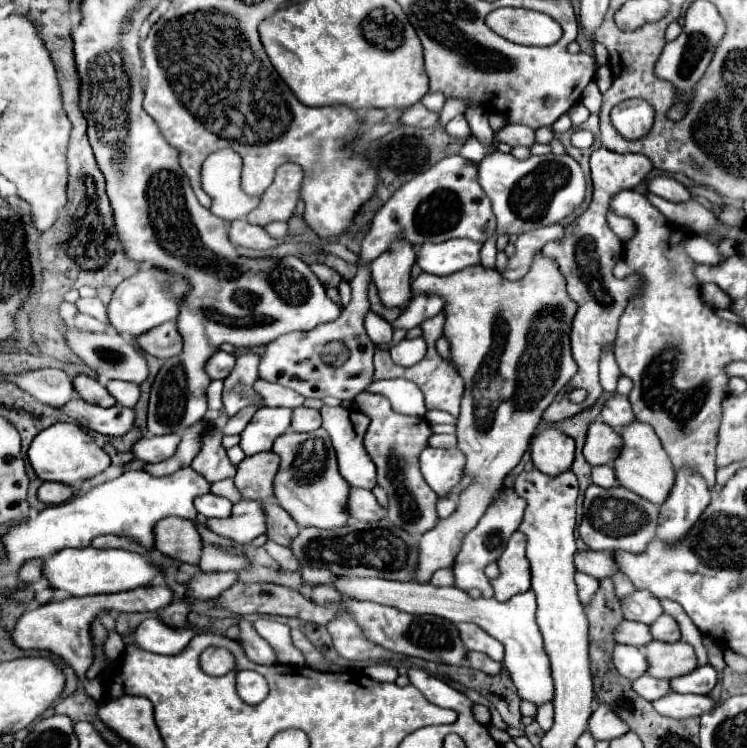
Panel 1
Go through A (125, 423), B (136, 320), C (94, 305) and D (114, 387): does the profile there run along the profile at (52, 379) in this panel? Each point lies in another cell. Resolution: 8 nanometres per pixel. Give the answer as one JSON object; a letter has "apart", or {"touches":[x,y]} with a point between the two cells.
{"A":{"touches":[68,401]},"B":"apart","C":"apart","D":"apart"}

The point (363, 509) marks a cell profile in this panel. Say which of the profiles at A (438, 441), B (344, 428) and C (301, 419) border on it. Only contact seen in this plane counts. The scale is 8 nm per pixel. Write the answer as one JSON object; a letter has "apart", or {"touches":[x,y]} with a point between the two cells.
{"A":"apart","B":{"touches":[362,488]},"C":"apart"}

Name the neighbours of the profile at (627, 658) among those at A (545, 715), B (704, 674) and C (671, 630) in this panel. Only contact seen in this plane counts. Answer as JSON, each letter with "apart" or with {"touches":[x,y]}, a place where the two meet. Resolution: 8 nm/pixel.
{"A":"apart","B":"apart","C":"apart"}

